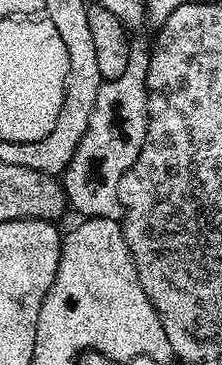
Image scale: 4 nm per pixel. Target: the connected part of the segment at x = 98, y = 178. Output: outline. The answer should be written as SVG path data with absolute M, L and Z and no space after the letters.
M135 40L128 55L128 68L120 79L103 81L98 86L96 103L88 119L88 127L72 155L69 167L61 174L68 205L82 217L103 217L106 223L121 218L122 204L118 198L120 179L136 163L140 147L146 142L148 127L148 95L144 78L148 60L148 45Z

